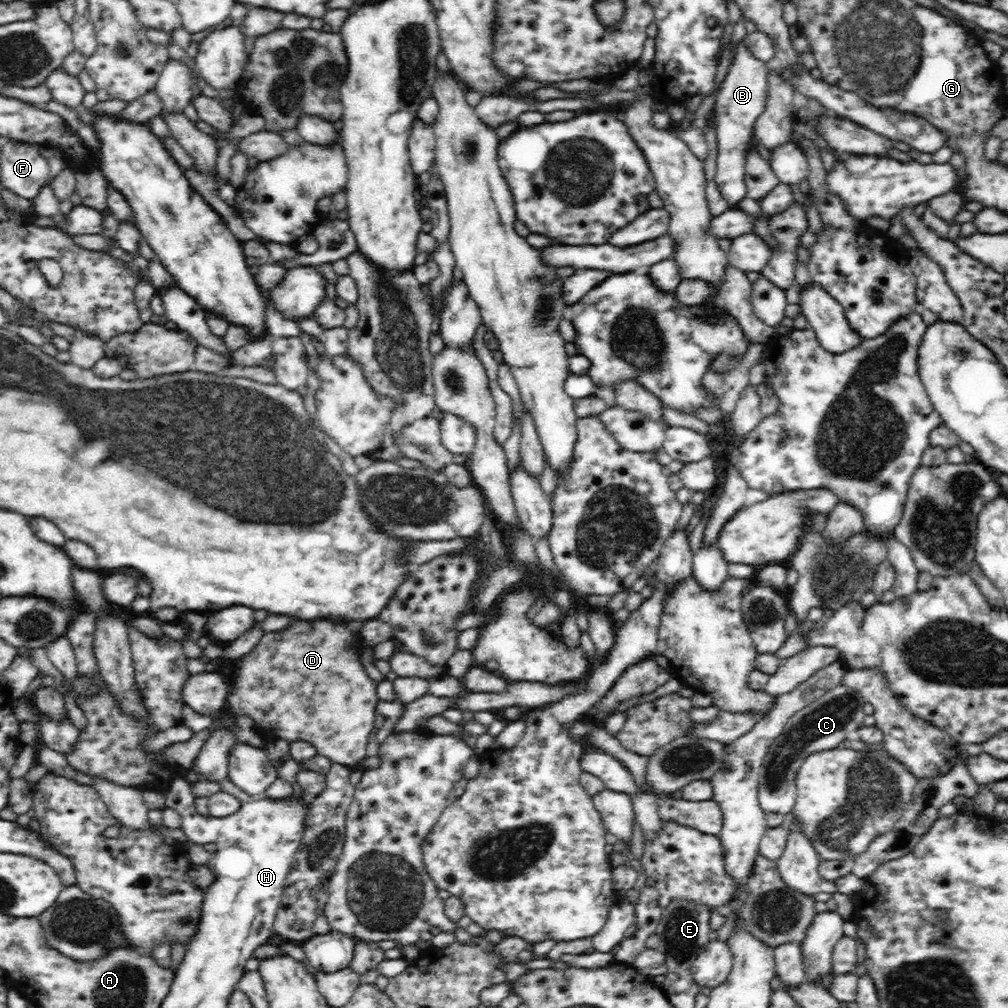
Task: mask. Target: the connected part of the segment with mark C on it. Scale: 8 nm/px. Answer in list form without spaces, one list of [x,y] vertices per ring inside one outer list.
[[[840,684],[801,708],[787,721],[782,734],[778,734],[778,738],[769,746],[758,777],[759,805],[765,814],[786,815],[792,811],[797,795],[795,778],[804,759],[812,753],[842,745],[850,732],[862,727],[867,716],[864,713],[864,704],[865,698],[858,690]]]

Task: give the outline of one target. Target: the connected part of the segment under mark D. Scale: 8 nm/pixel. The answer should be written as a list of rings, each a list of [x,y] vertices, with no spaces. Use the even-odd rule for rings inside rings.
[[[298,619],[293,624],[290,624],[290,628],[265,632],[259,638],[259,643],[236,662],[237,669],[227,700],[228,710],[238,717],[254,720],[260,731],[274,730],[274,736],[282,740],[304,740],[313,744],[320,755],[333,763],[349,769],[360,767],[367,758],[366,746],[374,730],[379,700],[376,695],[378,682],[368,677],[359,660],[362,639],[359,634],[350,632],[342,622]]]

